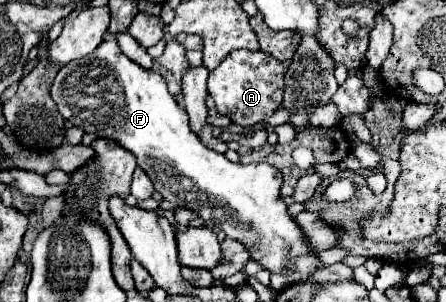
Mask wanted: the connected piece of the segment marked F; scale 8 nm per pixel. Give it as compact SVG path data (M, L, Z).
M108 39L100 43L90 55L64 65L52 83L52 99L70 125L84 129L86 133L96 133L98 137L114 139L122 147L132 151L138 157L138 165L146 171L156 191L162 193L164 199L168 199L176 207L194 211L204 221L212 221L218 229L222 229L226 237L240 241L250 253L250 259L270 275L292 271L296 275L292 277L294 283L312 283L310 277L316 271L324 269L318 253L310 247L296 219L288 213L288 205L282 201L282 173L268 163L232 163L222 153L204 147L198 135L194 135L188 125L188 113L178 107L174 97L168 93L162 75L146 71L138 67L138 63L130 61L120 51L116 39Z

